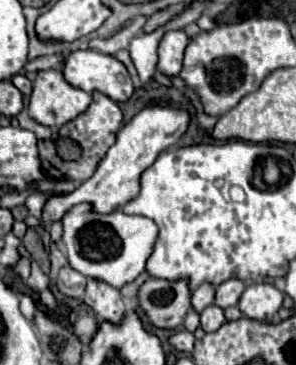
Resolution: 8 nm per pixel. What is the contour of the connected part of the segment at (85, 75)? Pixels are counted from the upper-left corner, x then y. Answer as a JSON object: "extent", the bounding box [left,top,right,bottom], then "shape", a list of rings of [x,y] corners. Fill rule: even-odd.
{"extent":[65,49,135,103],"shape":[[[95,49],[73,51],[65,59],[65,79],[83,91],[99,91],[117,103],[129,101],[135,85],[121,61]]]}

